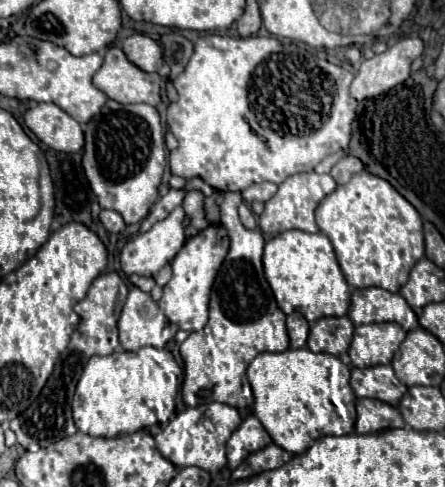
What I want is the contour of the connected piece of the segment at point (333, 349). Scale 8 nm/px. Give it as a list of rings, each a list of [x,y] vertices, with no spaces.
[[[348,316],[342,318],[320,318],[310,326],[308,348],[312,352],[328,352],[328,354],[342,354],[348,350],[352,340],[354,324]]]

